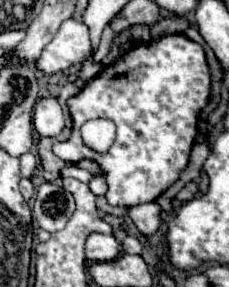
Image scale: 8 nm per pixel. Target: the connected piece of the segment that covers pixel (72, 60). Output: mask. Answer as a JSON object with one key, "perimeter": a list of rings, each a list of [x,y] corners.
{"perimeter":[[[70,17],[68,21],[62,23],[50,45],[44,47],[36,65],[46,75],[52,75],[82,65],[82,61],[90,57],[90,53],[92,53],[92,41],[88,27],[80,19]]]}

